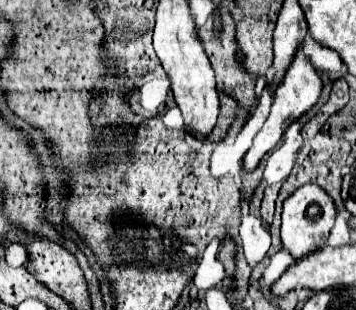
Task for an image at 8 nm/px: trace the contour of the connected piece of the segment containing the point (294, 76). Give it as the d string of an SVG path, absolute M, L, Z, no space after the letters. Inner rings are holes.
M299 48L299 52L297 52L297 56L293 58L293 62L291 62L291 66L289 66L289 70L287 70L287 74L285 74L281 86L279 86L277 92L275 92L275 100L273 100L271 112L269 112L265 124L263 124L261 130L255 134L253 146L247 150L247 154L245 154L245 158L243 158L243 168L245 168L247 172L251 172L251 170L255 170L255 168L259 166L261 158L263 158L269 150L273 150L273 148L279 144L279 140L283 138L283 134L285 134L285 130L291 126L291 122L295 122L297 118L301 118L301 116L317 102L319 94L321 94L321 78L319 78L319 74L317 74L317 70L309 64L309 60L303 56L301 48Z

